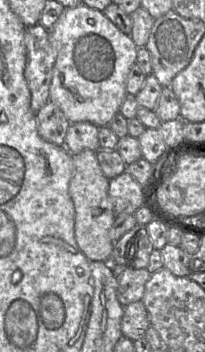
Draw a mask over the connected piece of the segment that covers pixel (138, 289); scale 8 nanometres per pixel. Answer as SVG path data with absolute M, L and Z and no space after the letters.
M126 267L117 269L117 298L123 307L142 300L145 285L150 276L151 273L147 268Z

